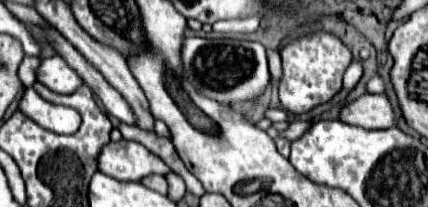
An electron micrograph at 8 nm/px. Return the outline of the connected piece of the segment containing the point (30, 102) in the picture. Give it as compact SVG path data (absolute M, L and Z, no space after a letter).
M33 87L25 89L21 101L19 101L19 111L33 119L37 125L43 129L49 129L53 133L73 133L81 125L81 117L75 109L53 105L45 99L41 99Z

